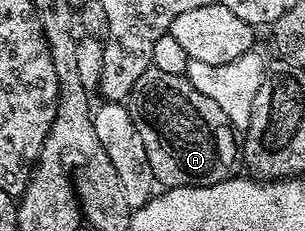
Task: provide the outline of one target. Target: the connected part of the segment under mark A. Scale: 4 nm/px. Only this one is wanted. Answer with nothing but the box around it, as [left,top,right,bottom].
[125,67,241,187]

